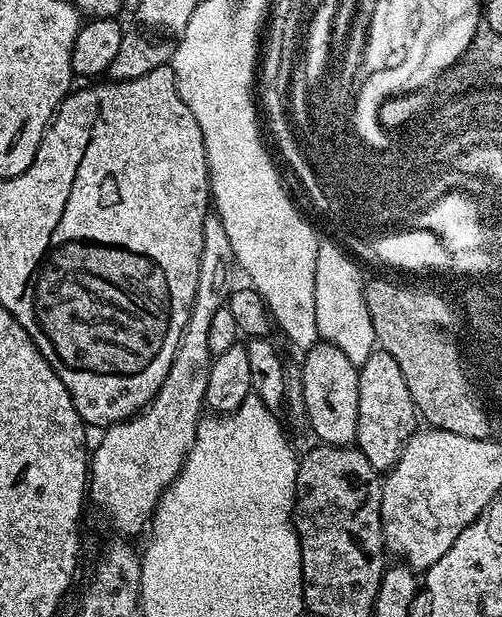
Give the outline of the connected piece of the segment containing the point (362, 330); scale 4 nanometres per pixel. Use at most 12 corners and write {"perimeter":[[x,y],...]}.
{"perimeter":[[322,239],[315,326],[355,365],[375,350],[362,265]]}

